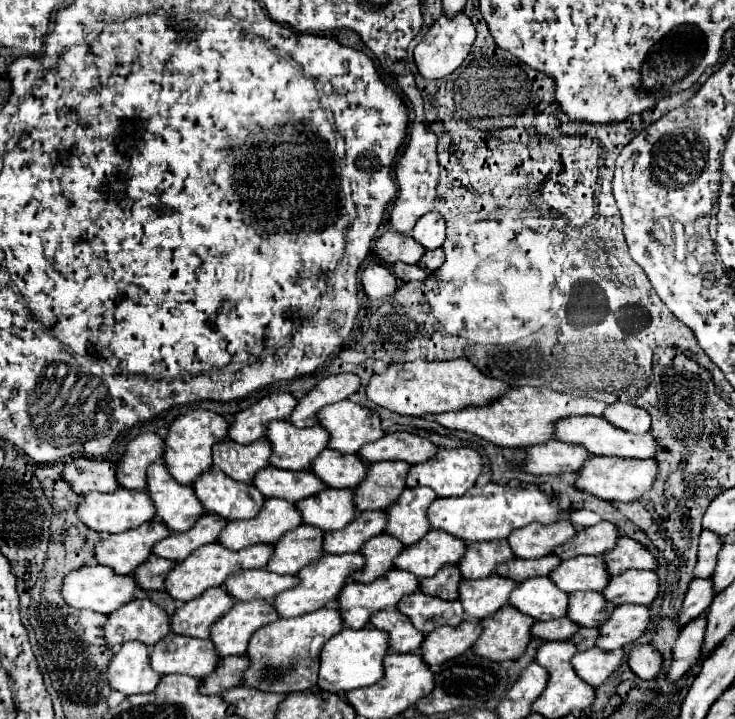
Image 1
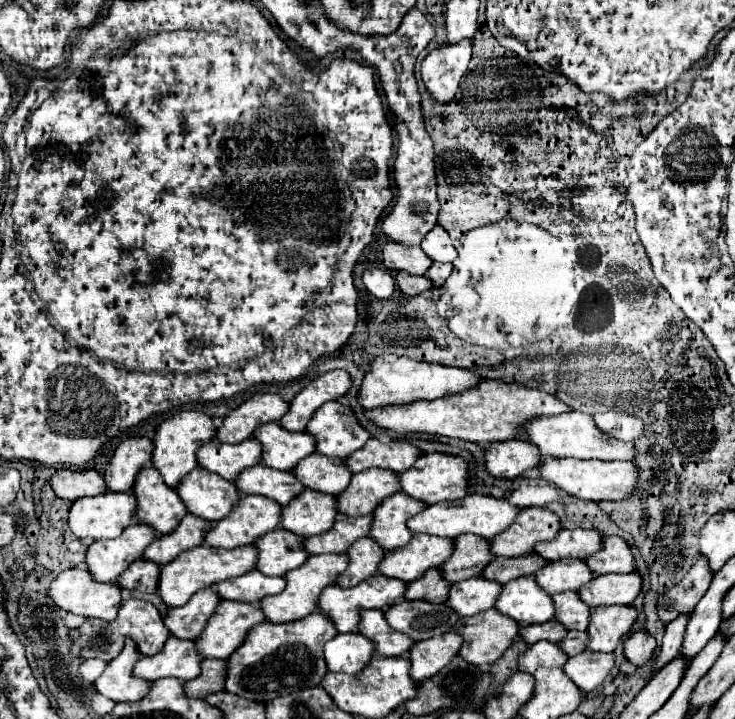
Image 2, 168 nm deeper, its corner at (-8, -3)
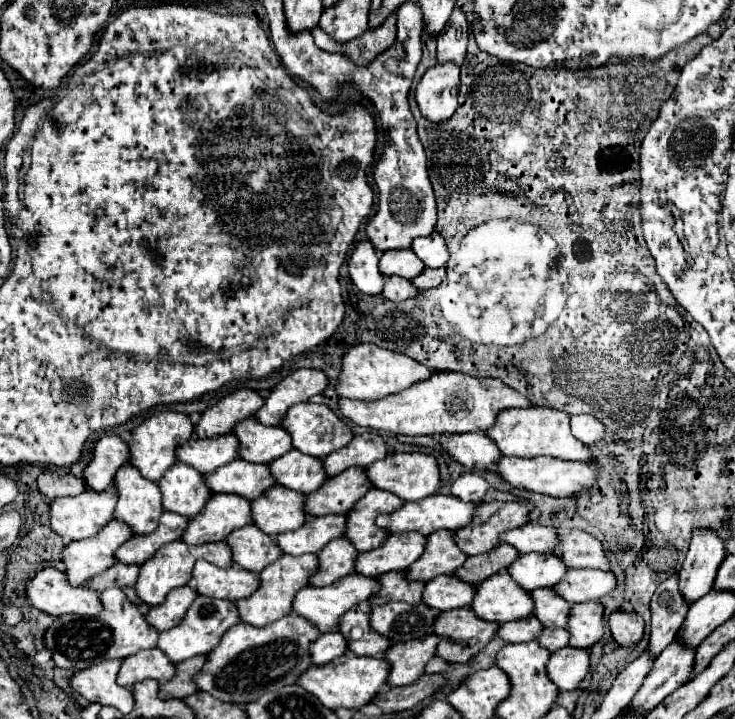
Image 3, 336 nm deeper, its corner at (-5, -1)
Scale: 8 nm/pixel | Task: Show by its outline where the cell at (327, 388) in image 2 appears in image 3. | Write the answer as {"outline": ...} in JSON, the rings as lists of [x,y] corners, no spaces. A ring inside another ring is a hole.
{"outline":[[[297,369],[287,375],[265,399],[265,405],[257,411],[257,419],[263,425],[281,425],[285,411],[289,407],[309,401],[315,395],[321,395],[329,385],[329,379],[321,369]]]}

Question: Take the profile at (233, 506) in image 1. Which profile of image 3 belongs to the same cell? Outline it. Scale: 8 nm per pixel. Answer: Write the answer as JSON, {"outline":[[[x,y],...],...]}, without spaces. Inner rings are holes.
{"outline":[[[175,463],[161,477],[159,487],[163,495],[163,507],[187,519],[191,515],[199,515],[213,495],[203,475],[185,463]]]}

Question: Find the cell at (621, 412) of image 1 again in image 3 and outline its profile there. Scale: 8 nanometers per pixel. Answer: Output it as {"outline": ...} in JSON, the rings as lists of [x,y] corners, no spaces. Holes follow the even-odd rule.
{"outline":[[[583,413],[583,415],[573,415],[571,417],[571,431],[585,445],[593,445],[593,443],[603,439],[605,425],[597,417]]]}

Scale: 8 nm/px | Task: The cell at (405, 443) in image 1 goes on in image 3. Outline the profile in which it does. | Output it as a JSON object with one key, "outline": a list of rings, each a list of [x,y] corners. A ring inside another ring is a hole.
{"outline":[[[375,431],[357,435],[347,447],[333,451],[331,455],[325,457],[323,465],[329,477],[343,473],[347,467],[357,465],[357,467],[369,467],[371,463],[385,459],[389,455],[389,447],[383,441],[383,437]]]}

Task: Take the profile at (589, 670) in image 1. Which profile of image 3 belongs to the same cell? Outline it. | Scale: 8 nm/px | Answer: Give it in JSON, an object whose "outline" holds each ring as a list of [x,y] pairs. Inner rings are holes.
{"outline":[[[563,647],[551,653],[551,659],[547,663],[547,675],[553,683],[557,683],[559,691],[577,689],[589,671],[591,671],[591,653],[587,649]]]}

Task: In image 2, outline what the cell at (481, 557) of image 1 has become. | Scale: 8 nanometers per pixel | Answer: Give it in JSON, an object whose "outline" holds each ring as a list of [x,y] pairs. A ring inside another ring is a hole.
{"outline":[[[462,533],[452,539],[454,551],[448,561],[444,561],[438,569],[442,577],[448,583],[464,581],[470,577],[478,577],[492,559],[492,553],[488,549],[488,541],[482,537],[476,537],[472,533]]]}

